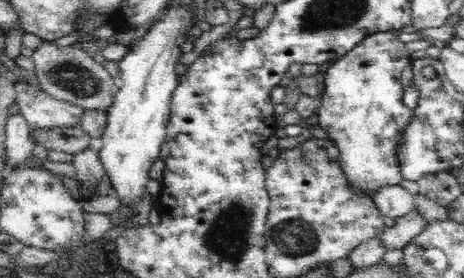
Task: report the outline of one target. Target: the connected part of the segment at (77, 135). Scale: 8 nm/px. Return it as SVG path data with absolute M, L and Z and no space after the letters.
M79 127L54 128L40 133L31 132L30 136L35 145L73 156L88 149L91 141L89 134Z

